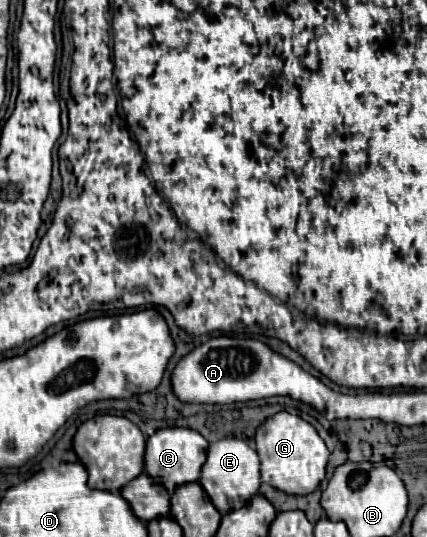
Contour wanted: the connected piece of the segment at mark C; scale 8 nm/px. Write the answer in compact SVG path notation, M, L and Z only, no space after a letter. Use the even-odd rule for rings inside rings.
M183 427L159 429L147 439L145 473L153 479L153 483L161 483L169 493L173 493L175 487L199 479L201 465L205 463L207 445L209 443L193 429L183 429Z

